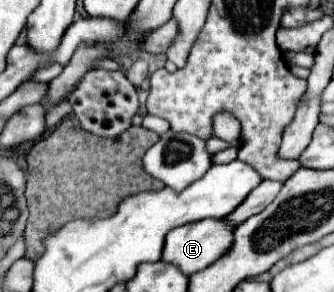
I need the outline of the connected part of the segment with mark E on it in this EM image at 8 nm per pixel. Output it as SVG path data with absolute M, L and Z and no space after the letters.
M205 218L199 222L179 226L167 234L161 260L179 266L185 274L191 276L195 272L205 270L213 262L217 262L233 246L233 232L235 232L235 226L227 218Z

